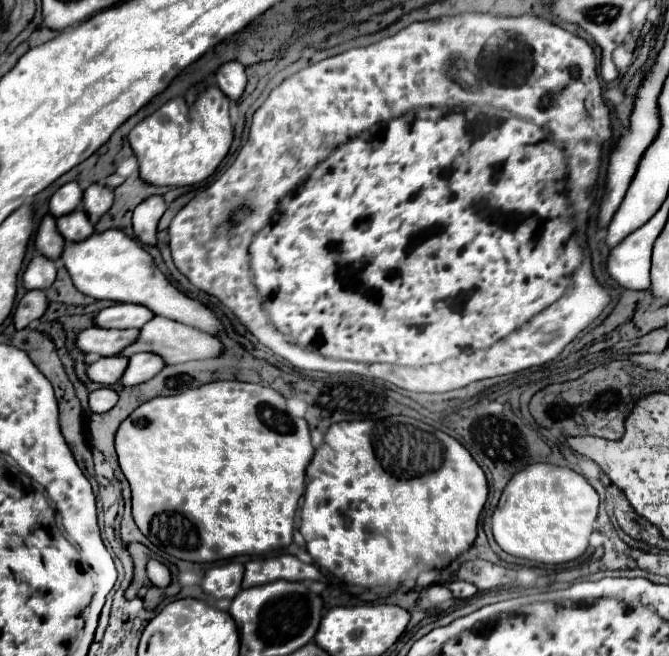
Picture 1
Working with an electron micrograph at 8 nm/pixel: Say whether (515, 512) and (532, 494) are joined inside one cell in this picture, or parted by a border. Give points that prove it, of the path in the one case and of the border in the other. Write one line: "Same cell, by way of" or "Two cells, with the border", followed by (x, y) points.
Same cell, by way of (536, 505)

